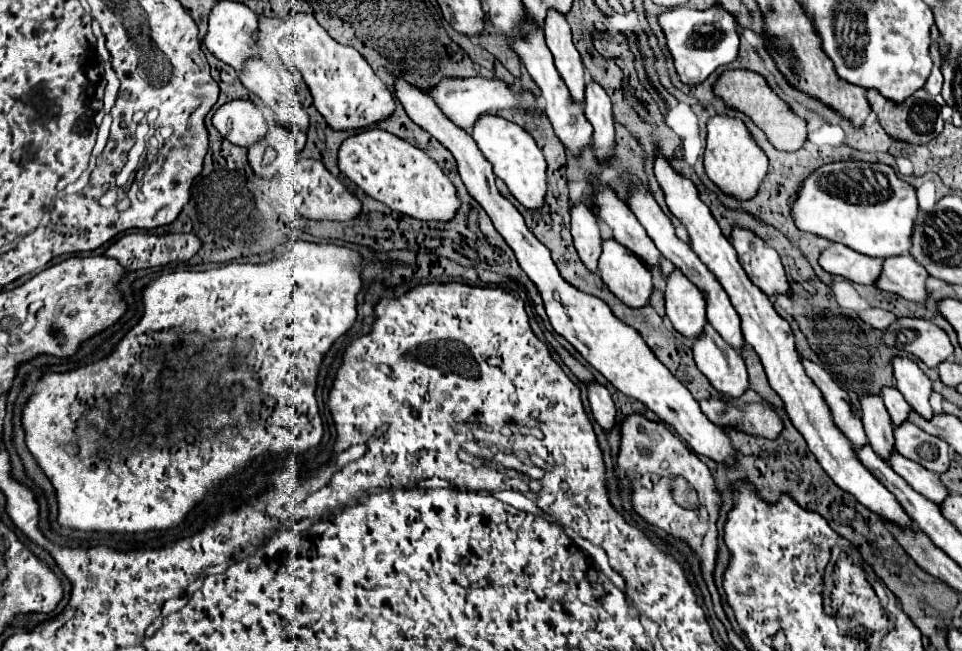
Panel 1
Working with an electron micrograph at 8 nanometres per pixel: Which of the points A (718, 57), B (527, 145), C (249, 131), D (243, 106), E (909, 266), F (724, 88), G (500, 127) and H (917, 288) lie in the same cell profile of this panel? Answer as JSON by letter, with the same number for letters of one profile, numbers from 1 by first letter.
{"A":1,"B":2,"C":3,"D":3,"E":4,"F":5,"G":2,"H":4}

